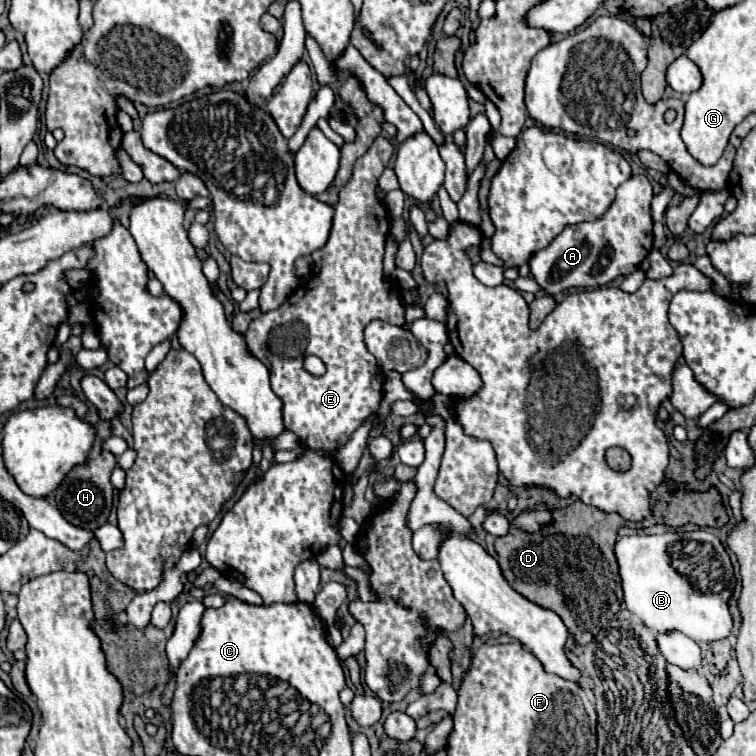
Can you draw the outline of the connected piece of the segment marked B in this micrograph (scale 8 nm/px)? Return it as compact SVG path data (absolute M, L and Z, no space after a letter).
M681 531L681 533L661 533L661 535L631 535L619 537L615 545L615 555L619 561L621 585L625 593L627 609L639 617L655 633L681 631L697 643L711 643L729 637L733 629L733 615L729 611L729 599L735 591L735 573L731 559L721 545L719 537L707 531Z

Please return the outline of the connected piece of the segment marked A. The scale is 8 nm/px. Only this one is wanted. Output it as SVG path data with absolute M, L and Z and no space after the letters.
M645 175L631 177L617 189L617 197L609 211L591 223L565 227L549 247L529 259L531 277L547 295L559 295L567 289L603 287L617 277L627 277L639 269L641 261L653 249L653 219L651 219L653 189Z

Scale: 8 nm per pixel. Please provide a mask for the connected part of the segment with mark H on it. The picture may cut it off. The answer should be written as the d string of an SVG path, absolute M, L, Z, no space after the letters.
M103 451L97 459L89 459L89 463L79 465L67 473L67 477L63 479L63 483L59 485L59 489L55 493L55 501L57 501L57 509L69 523L73 523L75 527L81 527L85 531L95 531L97 527L107 523L107 517L113 507L113 499L115 499L113 485L109 479L115 465L117 465L117 461L113 457L113 453Z

